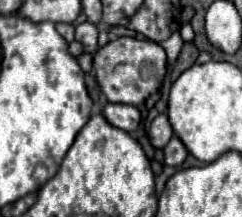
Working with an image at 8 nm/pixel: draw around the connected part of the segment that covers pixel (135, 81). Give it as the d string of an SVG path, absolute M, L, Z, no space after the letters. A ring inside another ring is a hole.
M118 37L98 49L94 55L94 71L100 89L106 93L110 103L142 105L150 95L158 93L164 81L164 49L154 41L138 41L134 37ZM126 67L126 71L122 71Z

